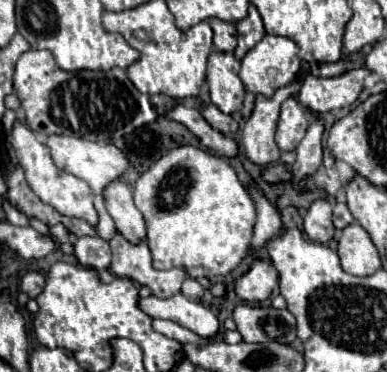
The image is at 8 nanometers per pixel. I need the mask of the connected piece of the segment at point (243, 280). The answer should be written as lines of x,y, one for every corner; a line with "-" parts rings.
255,258
251,268
233,282
233,290
241,300
263,302
271,296
273,288
279,284
279,274
273,264
263,258

